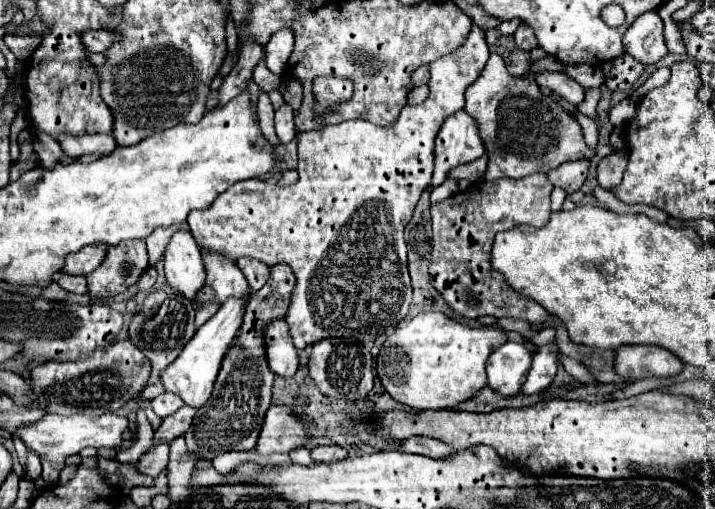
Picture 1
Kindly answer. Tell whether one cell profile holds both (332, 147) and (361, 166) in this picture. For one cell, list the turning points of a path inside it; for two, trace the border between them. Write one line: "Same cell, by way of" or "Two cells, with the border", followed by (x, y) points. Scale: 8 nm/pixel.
Same cell, by way of (359, 168)

